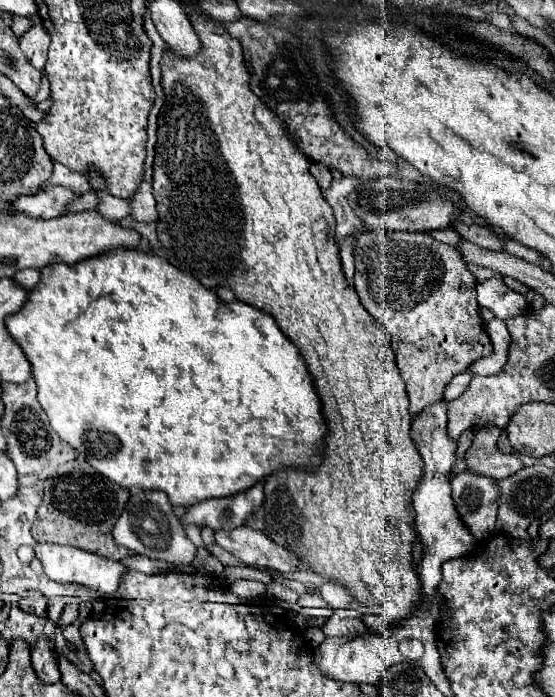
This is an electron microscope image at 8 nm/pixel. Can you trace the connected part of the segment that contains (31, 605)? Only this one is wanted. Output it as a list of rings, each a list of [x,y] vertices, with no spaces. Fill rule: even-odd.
[[[22,598],[20,606],[30,612],[30,614],[38,614],[38,616],[48,616],[46,612],[46,600],[44,598]]]

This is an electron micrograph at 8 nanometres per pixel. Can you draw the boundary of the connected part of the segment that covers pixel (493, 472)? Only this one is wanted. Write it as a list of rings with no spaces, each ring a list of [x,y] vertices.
[[[500,428],[476,432],[476,438],[466,454],[466,470],[500,480],[500,478],[512,476],[522,468],[522,462],[514,454],[502,454],[498,450],[496,444],[498,444],[500,432],[502,432]]]

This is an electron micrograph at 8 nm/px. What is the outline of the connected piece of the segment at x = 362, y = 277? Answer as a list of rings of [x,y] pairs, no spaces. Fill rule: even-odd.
[[[364,232],[356,236],[354,258],[354,288],[368,314],[380,324],[388,326],[396,364],[410,400],[410,416],[416,418],[422,408],[444,400],[444,388],[456,374],[466,372],[474,360],[492,352],[486,324],[480,320],[480,306],[474,290],[476,278],[468,272],[466,262],[460,258],[454,246],[438,244],[422,232]]]

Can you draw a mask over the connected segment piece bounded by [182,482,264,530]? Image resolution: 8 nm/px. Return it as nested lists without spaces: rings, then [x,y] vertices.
[[[258,482],[250,490],[194,504],[182,518],[182,522],[196,526],[210,526],[212,530],[238,528],[244,524],[244,518],[248,514],[256,512],[262,506],[262,502],[264,502],[264,484]]]

